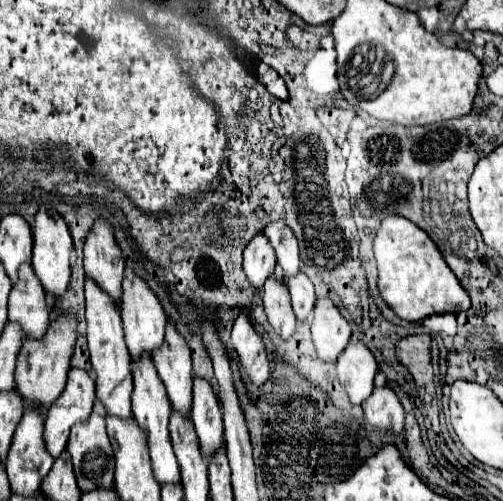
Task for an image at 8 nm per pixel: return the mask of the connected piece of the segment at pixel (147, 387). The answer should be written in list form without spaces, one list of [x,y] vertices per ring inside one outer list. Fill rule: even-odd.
[[[142,353],[136,361],[132,361],[132,375],[134,375],[134,391],[132,391],[132,411],[138,419],[140,427],[144,427],[148,435],[148,449],[152,459],[152,471],[160,485],[164,483],[178,483],[180,481],[180,467],[176,463],[176,455],[172,451],[170,431],[168,431],[168,419],[172,405],[168,403],[168,395],[164,391],[162,379],[156,375],[156,367],[152,363],[152,357]]]

